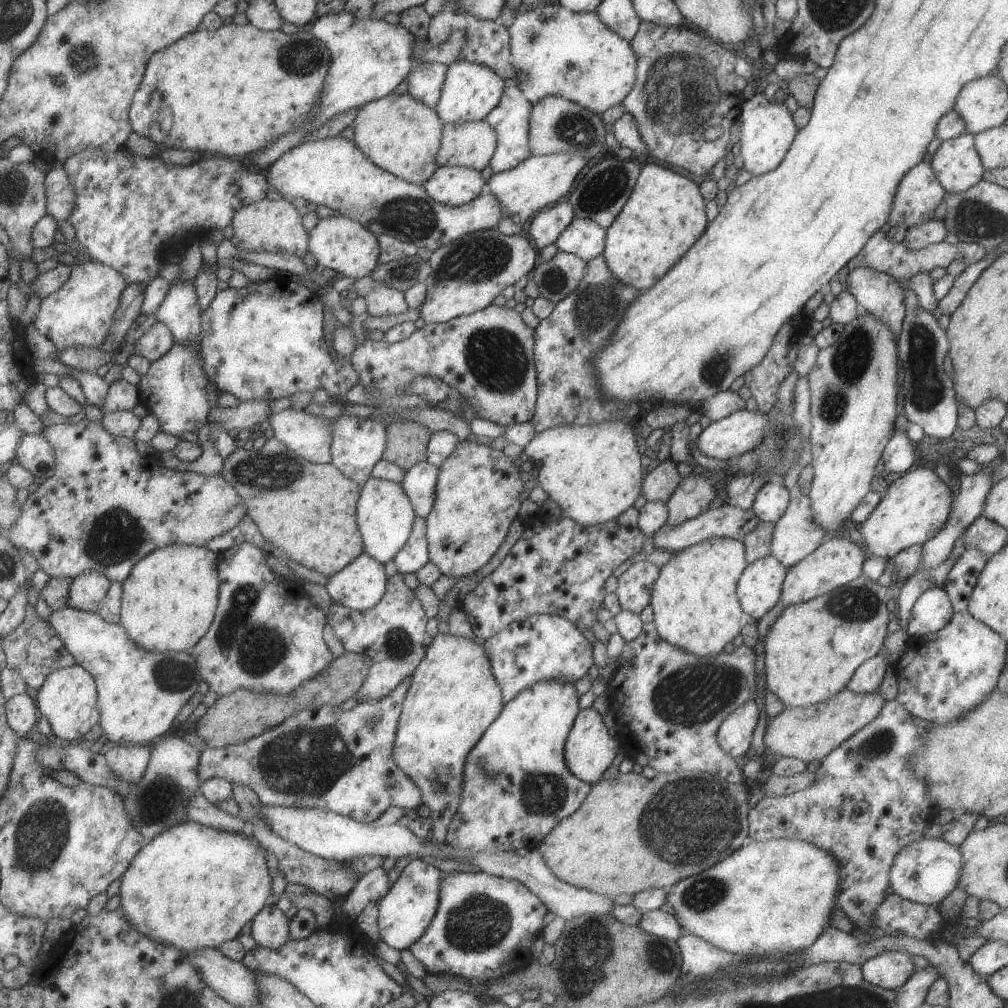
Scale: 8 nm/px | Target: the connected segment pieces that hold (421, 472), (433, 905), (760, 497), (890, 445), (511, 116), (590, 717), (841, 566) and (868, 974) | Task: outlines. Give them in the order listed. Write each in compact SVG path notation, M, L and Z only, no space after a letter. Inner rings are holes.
M428 460L420 462L406 471L401 484L408 492L419 517L428 517L434 509L439 473L440 468L432 465Z
M417 858L402 870L390 891L379 901L379 922L383 941L388 946L399 951L409 949L427 932L438 913L444 875L439 868Z
M765 483L757 491L752 511L757 521L777 522L789 504L788 490L779 483Z
M895 428L880 457L884 464L883 474L903 474L919 462L916 446L906 433Z
M509 84L499 106L496 106L488 116L487 120L498 132L499 146L490 162L494 173L513 170L535 155L530 145L531 117L534 114L534 105L519 87Z
M592 707L581 709L574 729L566 742L567 764L575 776L582 778L583 782L595 784L597 780L600 780L603 770L613 762L615 756L617 756L617 742L609 736L599 712L595 712Z
M827 537L813 552L807 554L797 564L786 568L780 594L780 600L784 608L805 602L838 586L847 584L861 575L861 564L864 560L864 552L855 541Z
M885 951L860 966L867 983L894 991L913 974L913 961L908 952Z

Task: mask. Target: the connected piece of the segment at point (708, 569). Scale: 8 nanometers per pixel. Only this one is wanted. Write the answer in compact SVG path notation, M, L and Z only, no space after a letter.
M708 538L670 554L666 563L659 567L650 592L653 624L657 634L669 644L685 649L694 655L718 653L740 631L744 615L736 595L736 584L747 566L744 546L740 540Z

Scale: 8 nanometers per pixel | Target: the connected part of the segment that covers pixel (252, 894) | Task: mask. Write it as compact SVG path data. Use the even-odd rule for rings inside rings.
M187 821L176 824L173 828L159 834L151 842L145 844L138 856L134 858L130 869L124 874L121 880L119 896L121 896L120 906L128 914L128 917L135 923L136 927L147 936L156 941L161 941L170 945L175 945L179 950L185 953L197 950L198 948L214 948L219 949L220 946L234 938L239 938L245 924L253 922L255 916L269 905L271 890L273 890L274 874L269 872L269 864L267 864L267 850L253 836L253 832L228 831L227 829L218 829L208 827L197 821Z

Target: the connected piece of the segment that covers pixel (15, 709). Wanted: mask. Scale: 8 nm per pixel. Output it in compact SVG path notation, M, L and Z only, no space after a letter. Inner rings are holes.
M26 693L8 699L6 707L11 728L21 736L27 734L41 716L38 702Z

